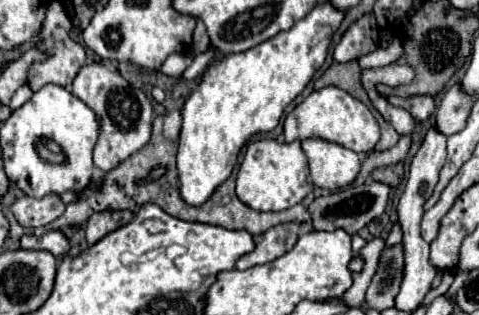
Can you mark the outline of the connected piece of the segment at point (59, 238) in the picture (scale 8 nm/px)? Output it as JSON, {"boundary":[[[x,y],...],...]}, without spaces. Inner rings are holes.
{"boundary":[[[49,231],[49,233],[41,235],[41,237],[23,235],[21,247],[23,249],[43,249],[43,251],[53,253],[55,257],[61,257],[71,249],[71,243],[69,243],[69,239],[67,239],[67,235],[63,231]]]}

